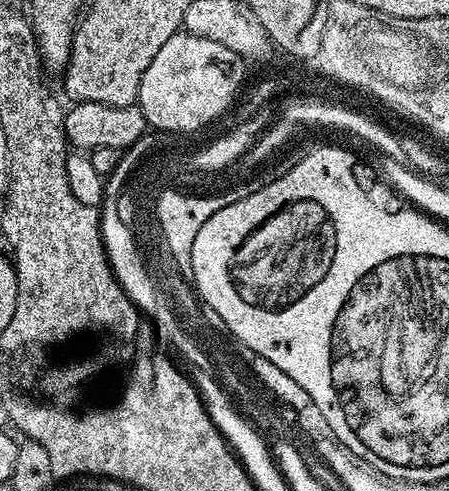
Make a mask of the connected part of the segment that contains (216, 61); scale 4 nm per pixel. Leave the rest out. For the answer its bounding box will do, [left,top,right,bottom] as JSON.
[137,30,245,133]

